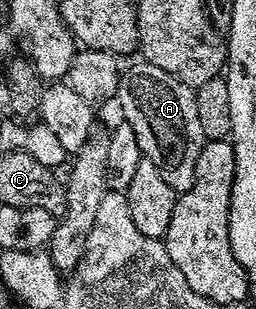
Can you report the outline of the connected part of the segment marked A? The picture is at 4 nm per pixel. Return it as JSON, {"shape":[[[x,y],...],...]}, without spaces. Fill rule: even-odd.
{"shape":[[[139,63],[121,74],[117,101],[122,108],[121,120],[136,131],[136,143],[140,143],[142,156],[156,163],[156,171],[164,175],[164,183],[168,183],[175,194],[188,191],[194,182],[196,159],[204,144],[200,119],[196,116],[194,89],[168,75],[168,71],[160,71],[160,67]]]}

